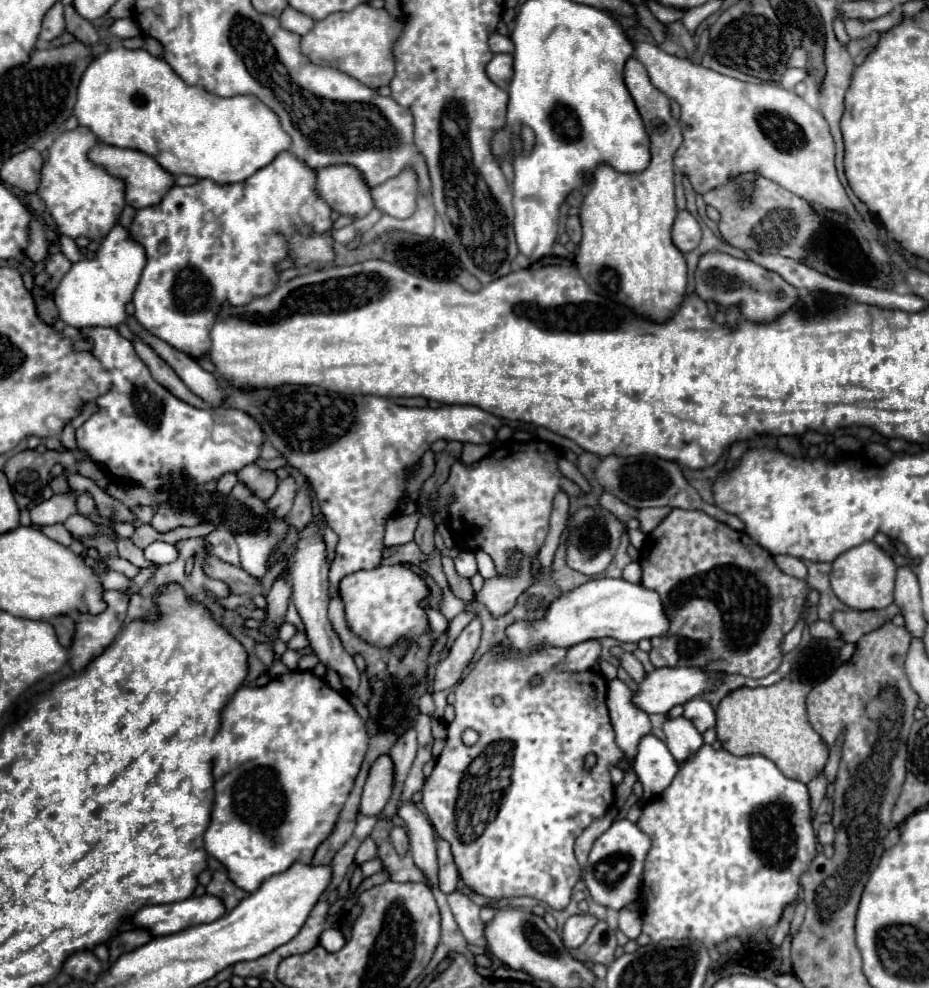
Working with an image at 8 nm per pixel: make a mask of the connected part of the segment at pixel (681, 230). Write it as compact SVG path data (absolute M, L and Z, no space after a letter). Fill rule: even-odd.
M680 210L674 220L674 228L672 228L672 240L674 240L676 248L680 252L688 254L698 248L700 236L702 236L700 224L696 222L696 218L688 210Z

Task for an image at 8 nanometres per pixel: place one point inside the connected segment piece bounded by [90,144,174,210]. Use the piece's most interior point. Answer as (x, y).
(146, 181)

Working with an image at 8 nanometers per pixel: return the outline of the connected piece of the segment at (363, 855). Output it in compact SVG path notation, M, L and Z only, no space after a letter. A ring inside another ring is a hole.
M368 836L368 838L360 844L360 848L358 848L358 852L356 852L356 864L362 864L362 862L374 858L376 854L378 854L378 848L376 848L374 840Z

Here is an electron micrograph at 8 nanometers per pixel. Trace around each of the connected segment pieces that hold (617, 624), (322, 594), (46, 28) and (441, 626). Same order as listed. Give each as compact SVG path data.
M594 578L566 594L562 594L558 600L552 602L552 606L546 612L546 618L538 622L514 622L506 630L506 644L512 648L518 648L522 654L530 652L534 646L560 646L570 648L574 644L580 644L584 640L592 638L616 638L618 642L640 642L642 638L658 638L668 634L668 614L664 614L664 606L660 602L660 596L654 590L644 588L642 584L632 584L622 578Z
M312 518L312 522L298 532L298 540L294 544L292 562L290 562L290 580L292 580L292 588L294 588L292 600L298 608L298 614L304 620L310 648L314 650L314 654L320 658L322 664L326 664L328 668L336 670L342 676L342 682L350 692L356 692L356 688L360 684L360 672L358 672L352 656L344 650L340 638L336 636L336 632L332 630L332 626L328 622L328 602L330 602L328 560L326 560L326 544L320 534L320 518Z
M56 2L48 14L42 20L42 40L54 40L64 32L64 6L62 2Z
M428 610L428 618L430 618L430 624L432 624L432 628L436 630L438 636L446 632L448 622L446 622L446 618L444 618L440 612L436 612L436 610Z

